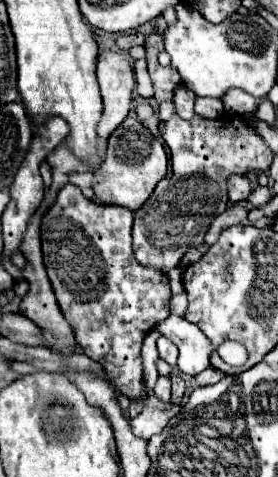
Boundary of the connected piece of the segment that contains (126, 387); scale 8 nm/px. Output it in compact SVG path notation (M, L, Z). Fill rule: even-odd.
M70 184L60 188L40 224L44 266L78 346L88 358L102 364L122 394L134 400L144 388L140 360L142 340L170 314L168 300L172 292L168 278L160 270L138 264L132 254L130 230L130 210L90 202Z

